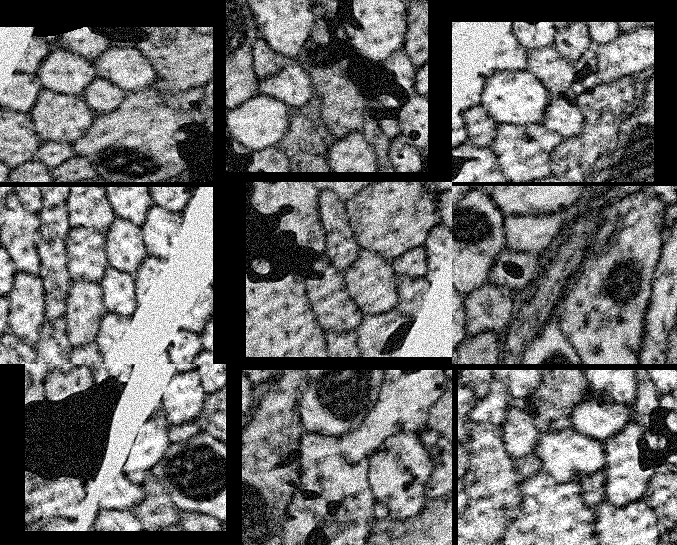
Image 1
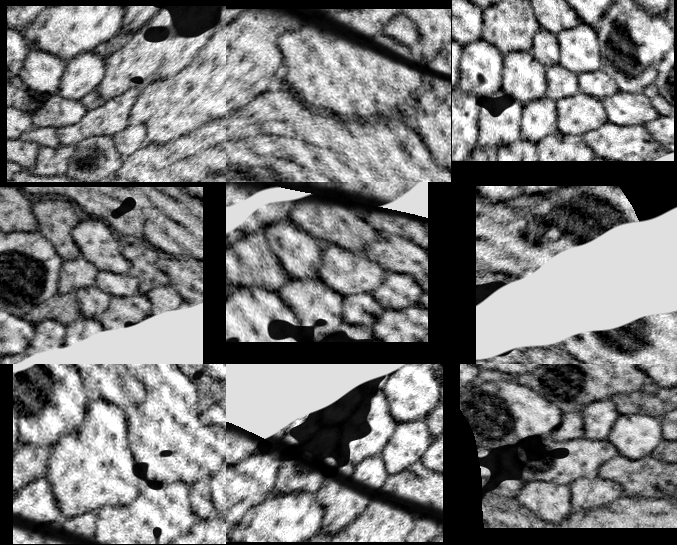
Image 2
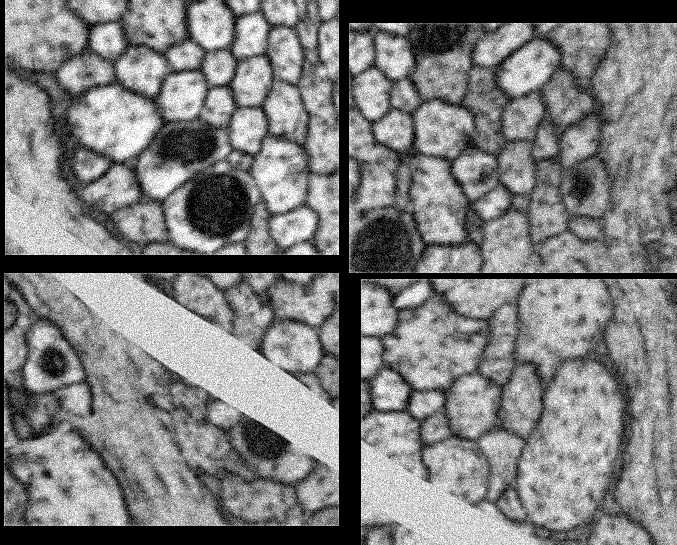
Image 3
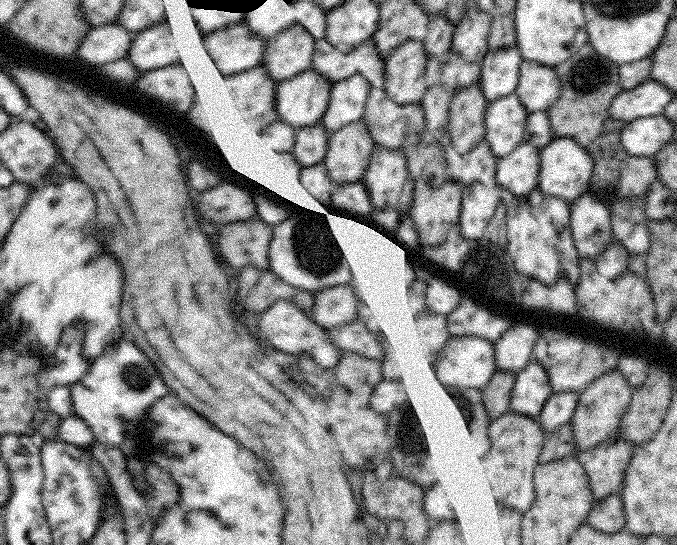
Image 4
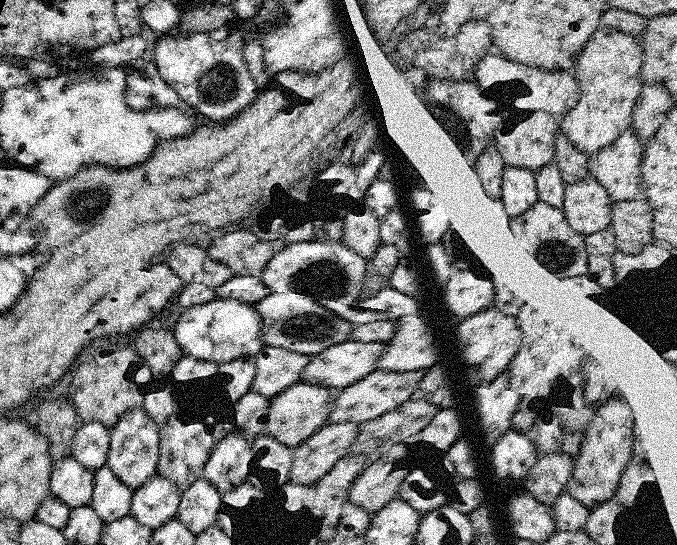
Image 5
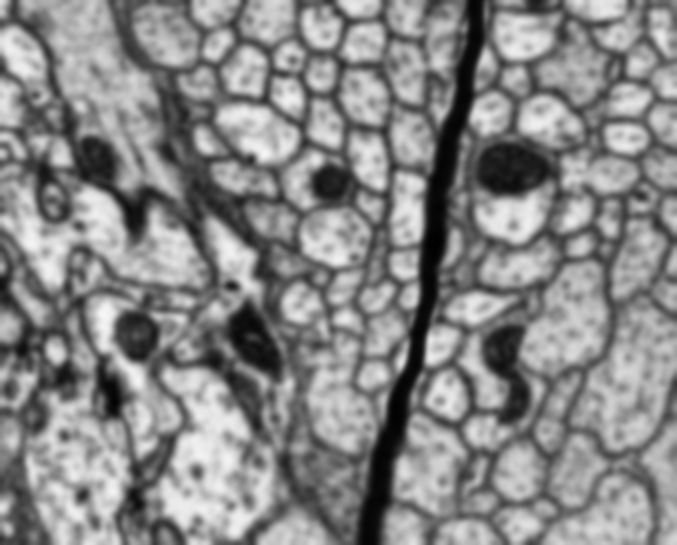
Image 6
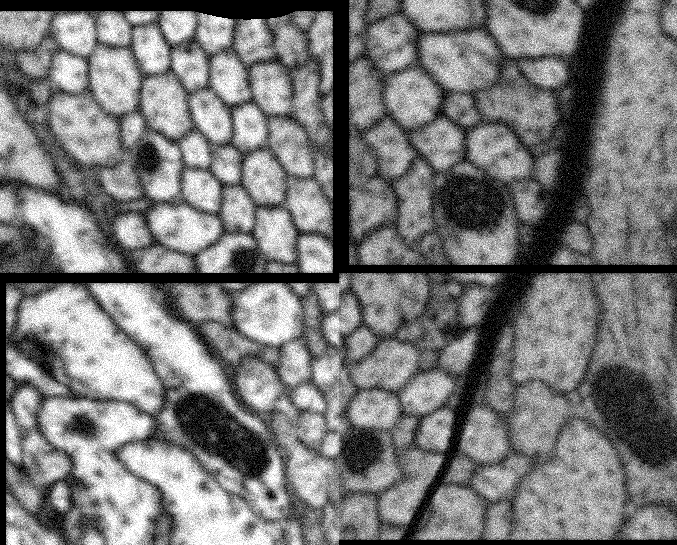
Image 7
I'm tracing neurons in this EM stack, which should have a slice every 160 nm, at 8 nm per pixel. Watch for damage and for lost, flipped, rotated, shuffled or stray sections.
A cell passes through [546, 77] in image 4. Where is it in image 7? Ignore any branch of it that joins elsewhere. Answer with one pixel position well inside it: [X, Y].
[457, 62]

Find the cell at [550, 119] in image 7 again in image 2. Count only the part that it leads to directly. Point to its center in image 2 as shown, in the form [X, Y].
[571, 381]

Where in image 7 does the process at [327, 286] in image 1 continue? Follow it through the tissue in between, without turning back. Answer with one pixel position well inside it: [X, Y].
[539, 411]

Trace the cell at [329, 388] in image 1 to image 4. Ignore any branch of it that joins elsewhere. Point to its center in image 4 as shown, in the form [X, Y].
[122, 383]

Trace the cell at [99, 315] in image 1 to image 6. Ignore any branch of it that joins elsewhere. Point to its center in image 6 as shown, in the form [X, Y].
[403, 65]

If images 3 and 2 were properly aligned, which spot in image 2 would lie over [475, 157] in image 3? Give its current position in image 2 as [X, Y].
[29, 90]

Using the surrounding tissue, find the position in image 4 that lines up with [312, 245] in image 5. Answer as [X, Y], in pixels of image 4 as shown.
[303, 274]

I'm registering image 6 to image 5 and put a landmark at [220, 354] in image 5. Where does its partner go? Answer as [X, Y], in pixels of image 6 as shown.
[255, 114]

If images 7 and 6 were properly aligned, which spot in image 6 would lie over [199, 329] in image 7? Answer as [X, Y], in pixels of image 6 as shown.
[279, 244]

